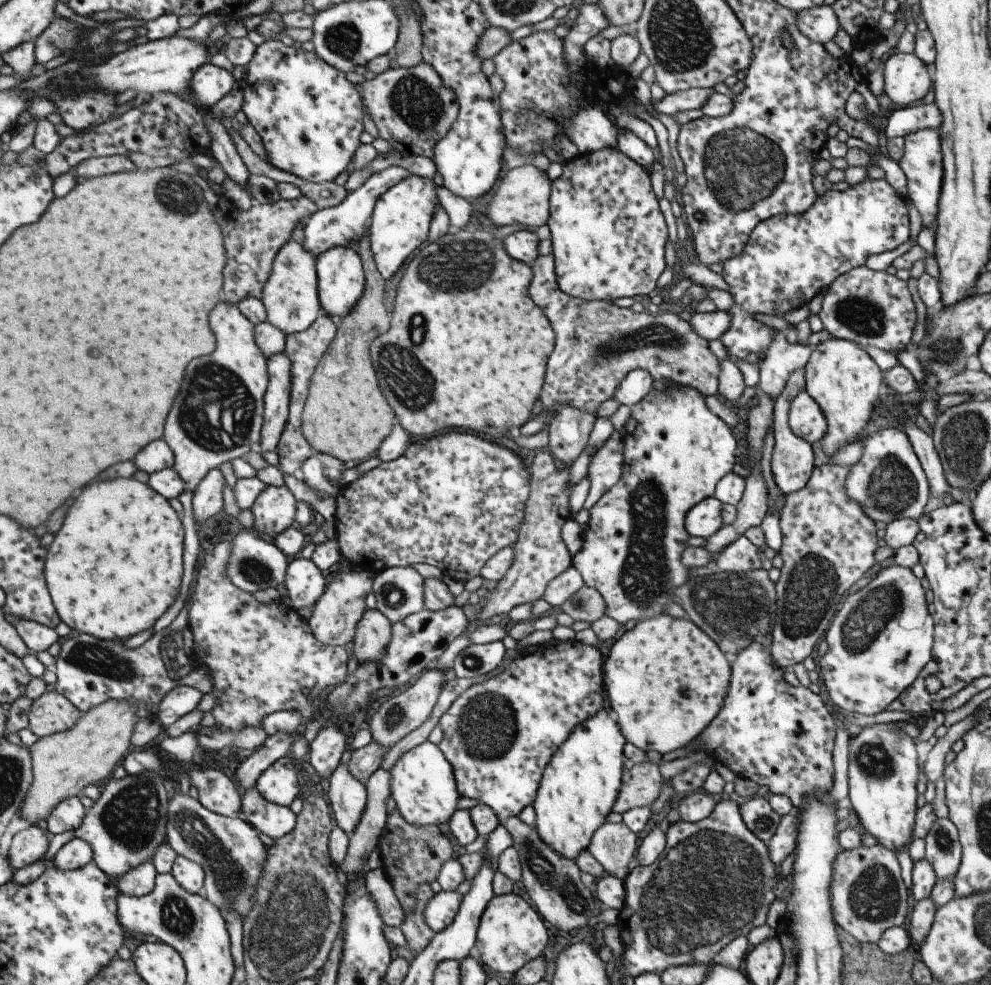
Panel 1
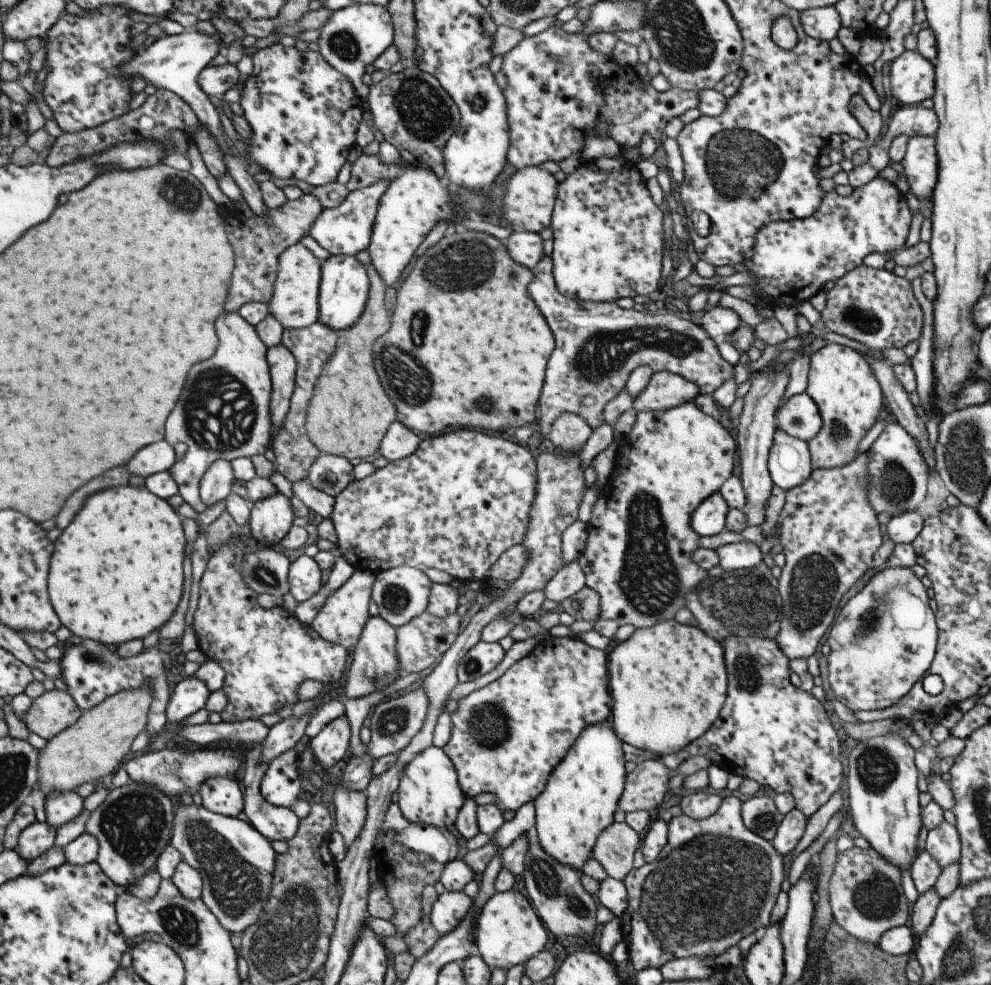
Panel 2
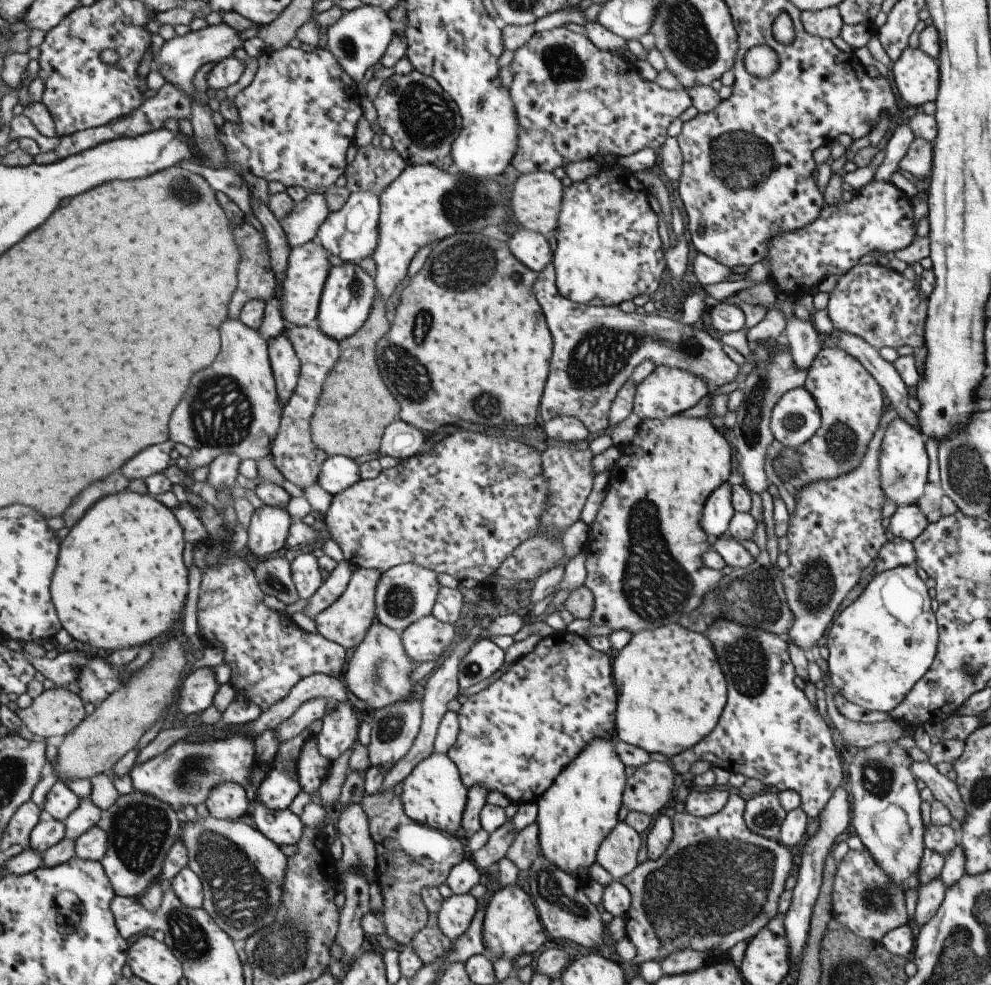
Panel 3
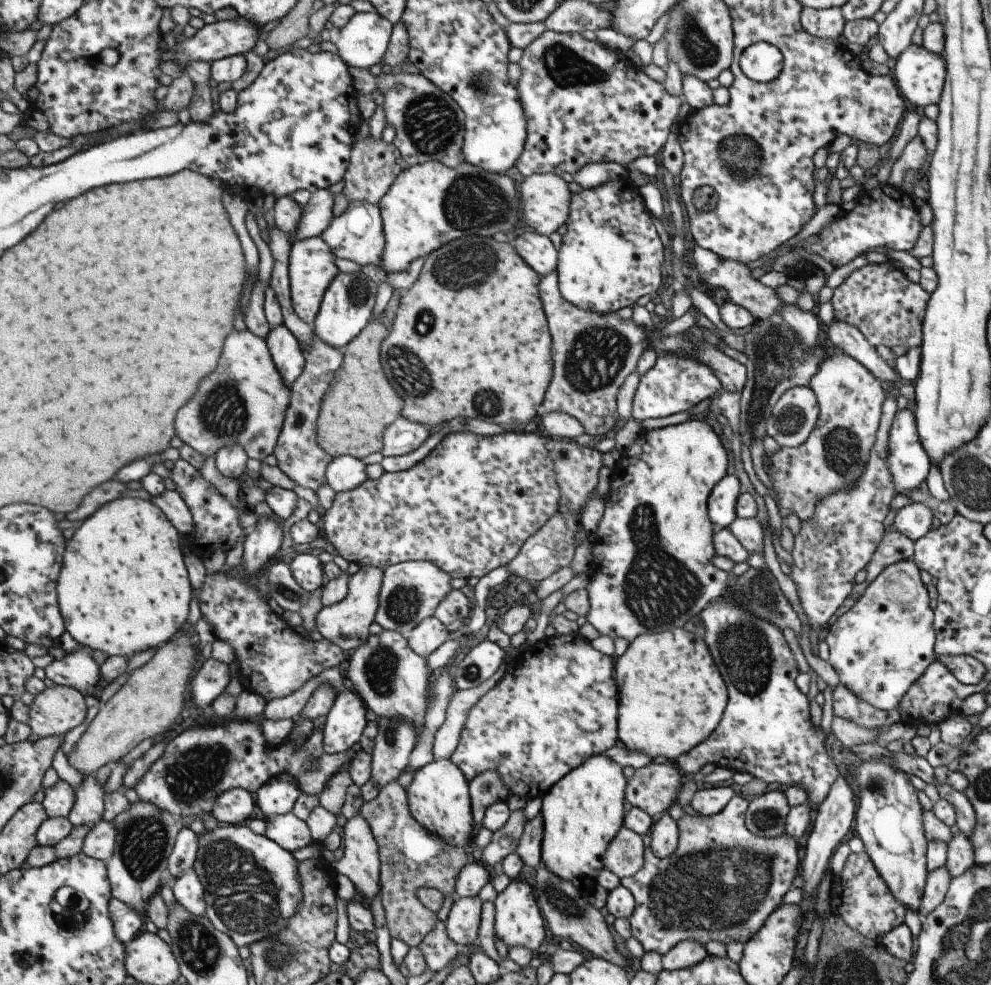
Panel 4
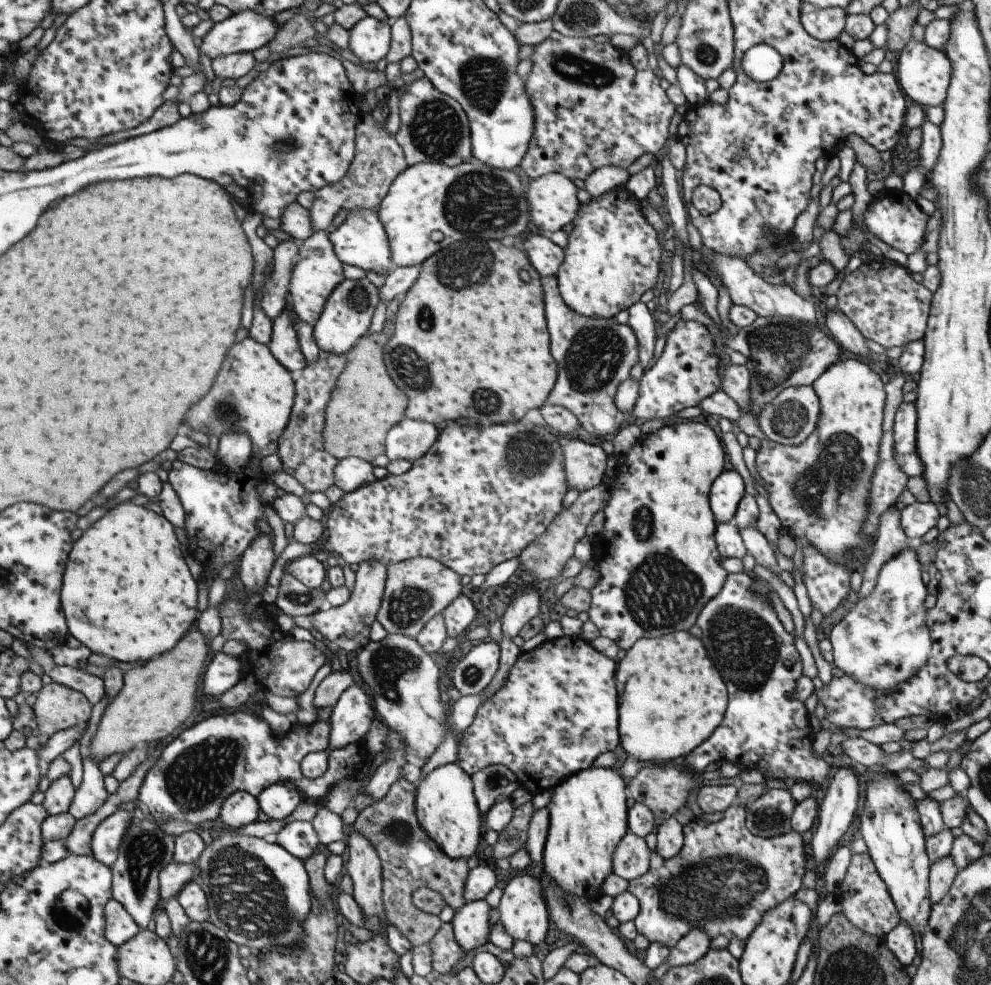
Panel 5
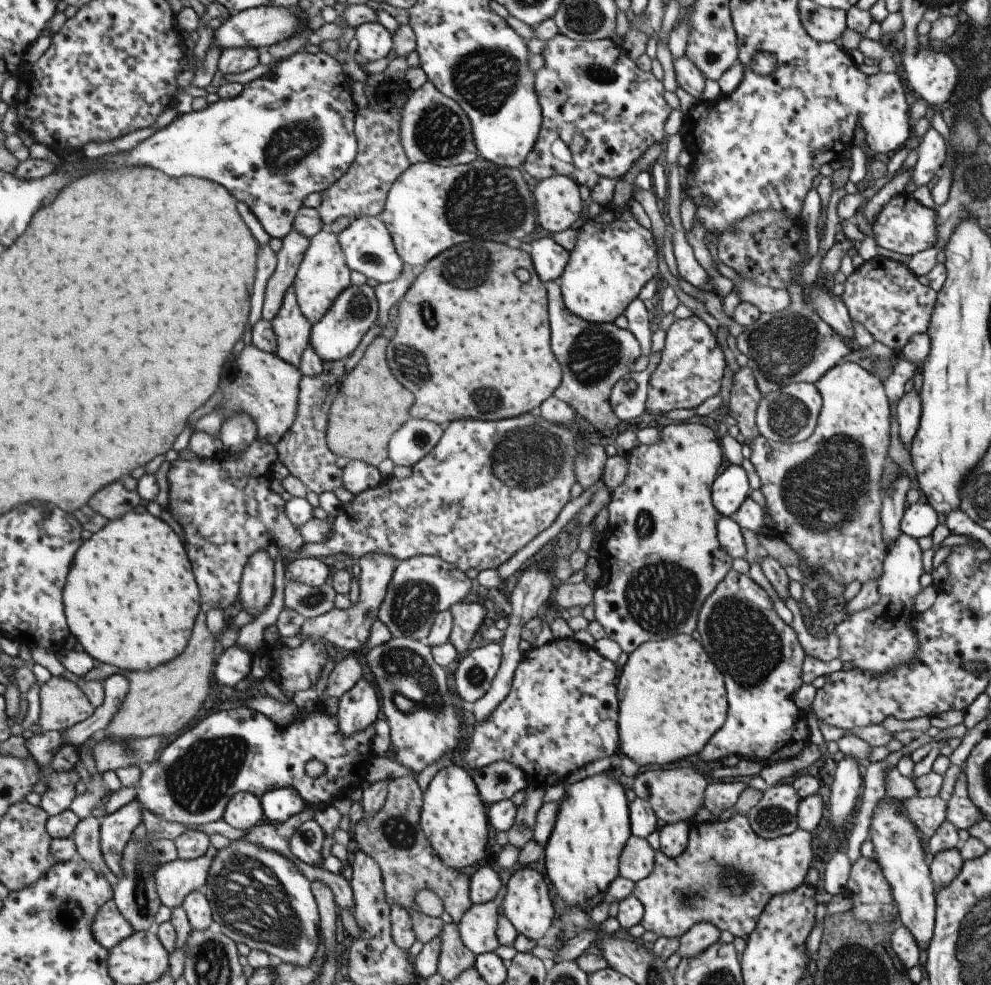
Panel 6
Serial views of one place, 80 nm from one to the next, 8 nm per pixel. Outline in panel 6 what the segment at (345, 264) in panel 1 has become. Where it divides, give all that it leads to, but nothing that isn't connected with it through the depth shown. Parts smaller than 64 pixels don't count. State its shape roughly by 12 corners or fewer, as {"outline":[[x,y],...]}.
{"outline":[[347,286],[308,342],[320,361],[346,360],[376,322],[374,288]]}

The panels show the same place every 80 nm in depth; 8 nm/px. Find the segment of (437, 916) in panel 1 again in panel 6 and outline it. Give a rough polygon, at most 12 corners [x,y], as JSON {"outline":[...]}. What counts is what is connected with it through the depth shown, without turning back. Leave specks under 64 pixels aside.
{"outline":[[499,900],[471,904],[457,920],[461,944],[491,952]]}

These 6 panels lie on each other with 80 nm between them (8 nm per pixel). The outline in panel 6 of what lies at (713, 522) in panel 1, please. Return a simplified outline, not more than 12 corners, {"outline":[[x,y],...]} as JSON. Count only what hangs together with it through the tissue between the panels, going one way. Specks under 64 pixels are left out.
{"outline":[[730,465],[717,474],[710,500],[730,518],[748,497],[747,476]]}

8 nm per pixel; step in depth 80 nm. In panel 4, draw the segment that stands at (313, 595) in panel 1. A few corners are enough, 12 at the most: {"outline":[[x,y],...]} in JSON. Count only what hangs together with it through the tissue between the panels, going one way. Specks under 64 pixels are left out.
{"outline":[[297,554],[288,564],[303,592],[323,584],[322,564],[311,554]]}

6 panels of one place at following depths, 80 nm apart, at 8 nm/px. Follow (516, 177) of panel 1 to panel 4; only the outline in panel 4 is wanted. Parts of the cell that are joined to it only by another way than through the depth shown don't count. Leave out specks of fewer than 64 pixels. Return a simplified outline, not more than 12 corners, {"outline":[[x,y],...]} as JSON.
{"outline":[[559,175],[519,188],[521,220],[548,237],[565,223],[571,193]]}

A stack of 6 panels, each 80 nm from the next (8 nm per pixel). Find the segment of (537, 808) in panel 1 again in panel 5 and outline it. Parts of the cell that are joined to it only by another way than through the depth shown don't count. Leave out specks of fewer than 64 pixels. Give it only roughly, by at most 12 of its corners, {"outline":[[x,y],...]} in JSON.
{"outline":[[579,770],[547,802],[543,875],[591,902],[627,830],[627,781]]}

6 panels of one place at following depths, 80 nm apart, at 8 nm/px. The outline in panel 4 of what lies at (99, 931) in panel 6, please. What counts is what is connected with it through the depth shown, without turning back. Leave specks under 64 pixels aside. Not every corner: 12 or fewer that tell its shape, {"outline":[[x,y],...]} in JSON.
{"outline":[[111,898],[113,934],[129,943],[144,930],[146,916]]}

